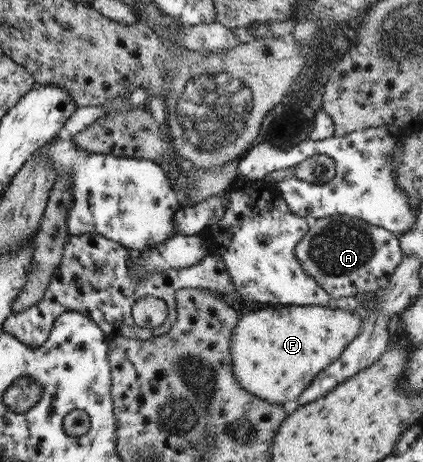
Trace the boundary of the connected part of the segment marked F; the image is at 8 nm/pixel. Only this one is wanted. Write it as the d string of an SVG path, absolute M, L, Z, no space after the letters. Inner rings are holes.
M272 305L239 316L235 332L230 336L230 350L228 350L232 359L232 373L242 389L268 403L287 405L290 412L294 408L296 397L302 393L304 387L308 386L324 367L336 360L344 347L359 334L362 319L348 310L318 305L282 305L278 308L270 306Z

